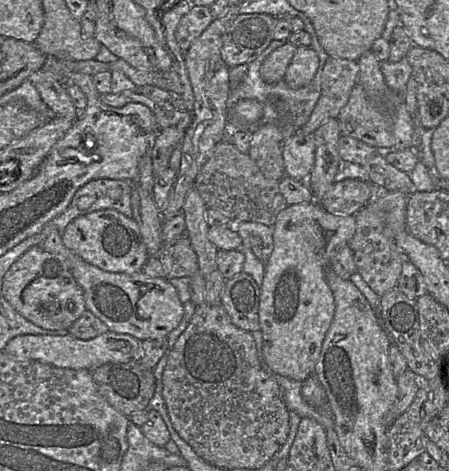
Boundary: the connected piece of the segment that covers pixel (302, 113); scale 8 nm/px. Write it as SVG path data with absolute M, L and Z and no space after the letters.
M304 17L303 22L304 30L310 34L312 39L310 47L317 53L319 58L319 67L312 81L307 86L304 86L302 88L292 89L285 83L284 80L281 80L278 83L267 83L263 80L260 70L264 60L274 50L283 46L286 42L273 39L269 46L262 52L262 54L248 64L248 72L243 82L238 87L231 89L228 98L228 106L240 99L256 99L259 102L265 103L265 117L263 118L265 118L266 121L285 122L285 124L292 124L294 127L297 127L297 130L301 130L301 128L309 120L321 95L321 77L323 67L326 63L326 60L329 58L329 55L321 46L318 40L316 31L310 18Z

